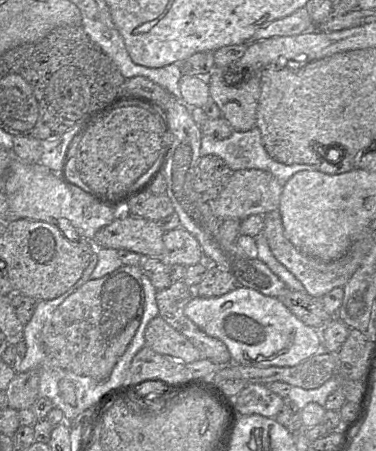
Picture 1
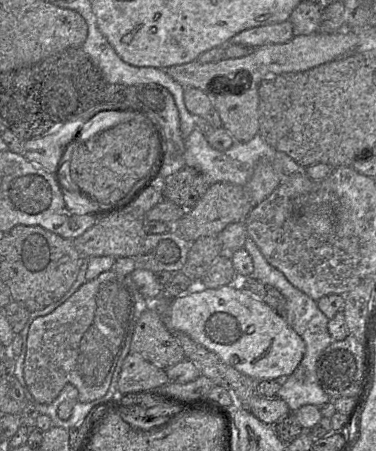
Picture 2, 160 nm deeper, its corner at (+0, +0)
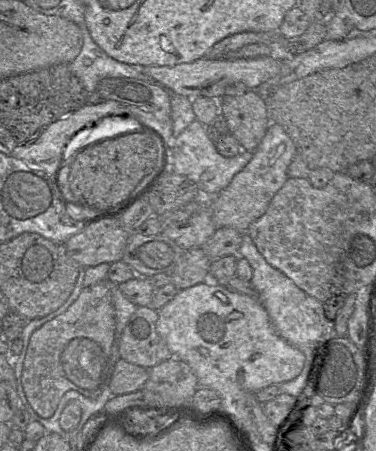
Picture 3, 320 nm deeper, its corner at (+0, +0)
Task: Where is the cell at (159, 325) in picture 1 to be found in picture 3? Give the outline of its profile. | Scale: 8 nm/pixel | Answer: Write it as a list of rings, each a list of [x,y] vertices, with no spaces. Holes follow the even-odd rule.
[[[138,306],[118,339],[121,359],[150,369],[173,357],[156,329],[158,312],[149,306]]]

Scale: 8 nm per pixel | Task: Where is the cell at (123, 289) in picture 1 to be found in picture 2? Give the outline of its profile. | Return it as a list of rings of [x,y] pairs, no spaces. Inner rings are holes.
[[[113,270],[105,271],[92,280],[84,282],[77,291],[52,313],[37,317],[31,324],[28,332],[27,349],[24,360],[23,376],[24,389],[31,401],[42,404],[53,402],[66,384],[72,384],[78,391],[79,402],[92,402],[101,399],[108,391],[117,361],[125,345],[130,345],[134,329],[141,314],[150,306],[148,301],[137,289],[130,275],[120,275]]]

